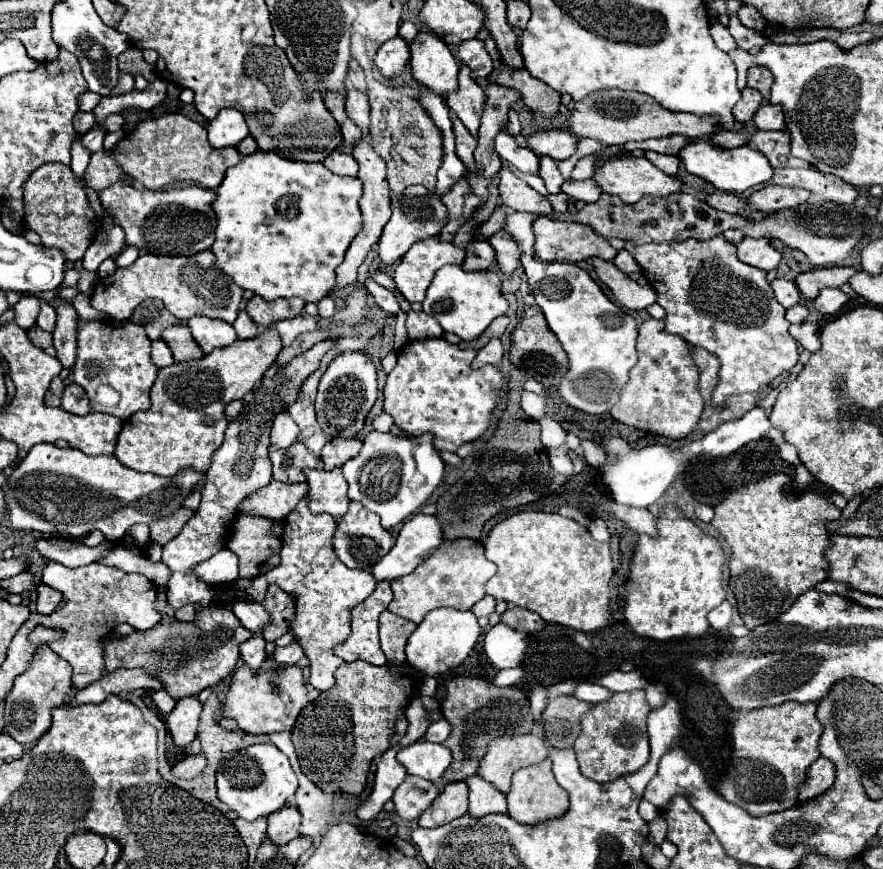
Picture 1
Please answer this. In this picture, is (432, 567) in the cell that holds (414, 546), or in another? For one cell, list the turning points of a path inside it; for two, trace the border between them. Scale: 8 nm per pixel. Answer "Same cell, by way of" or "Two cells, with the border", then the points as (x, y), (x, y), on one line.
Two cells, with the border (391, 582), (400, 577), (410, 575), (424, 559), (428, 559), (436, 551), (443, 540)

